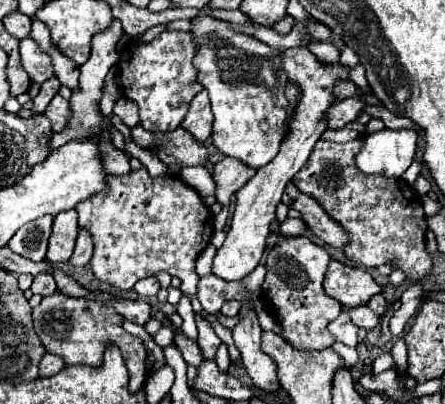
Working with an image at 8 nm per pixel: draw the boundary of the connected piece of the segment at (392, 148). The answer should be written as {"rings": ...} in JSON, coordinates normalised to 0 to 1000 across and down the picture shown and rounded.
{"rings":[[[858,319],[813,334],[813,369],[800,389],[800,408],[813,428],[849,428],[867,438],[903,438],[921,413],[935,379],[930,319]]]}

